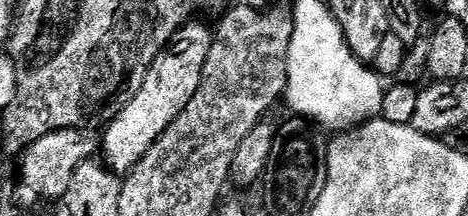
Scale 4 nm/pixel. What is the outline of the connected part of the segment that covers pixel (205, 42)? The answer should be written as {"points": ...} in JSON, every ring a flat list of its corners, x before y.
{"points":[[195,19,184,25,171,38,171,44,159,52,145,75,145,83,141,83,141,91,137,91,129,104,102,130,101,157,107,168,120,175,132,173,177,115,189,107,189,99,193,99,197,87,201,87,212,40,212,30]]}

